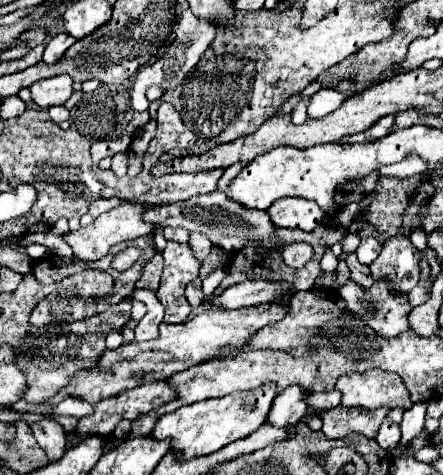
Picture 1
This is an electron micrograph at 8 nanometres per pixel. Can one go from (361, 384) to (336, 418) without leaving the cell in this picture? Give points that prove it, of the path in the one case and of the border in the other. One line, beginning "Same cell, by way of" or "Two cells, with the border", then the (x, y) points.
Two cells, with the border (341, 405), (346, 408), (362, 407), (370, 410), (375, 410), (376, 408), (381, 408), (382, 406), (387, 406), (391, 409)

